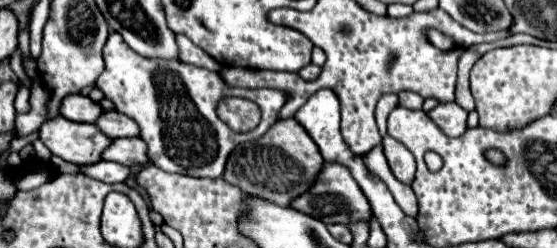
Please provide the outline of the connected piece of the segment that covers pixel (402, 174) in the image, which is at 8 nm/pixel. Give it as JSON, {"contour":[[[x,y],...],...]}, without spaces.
{"contour":[[[398,141],[398,145],[394,145],[394,149],[398,149],[398,157],[396,157],[396,167],[394,167],[394,175],[398,181],[402,181],[404,185],[410,185],[414,181],[414,173],[416,173],[416,161],[414,155]]]}

